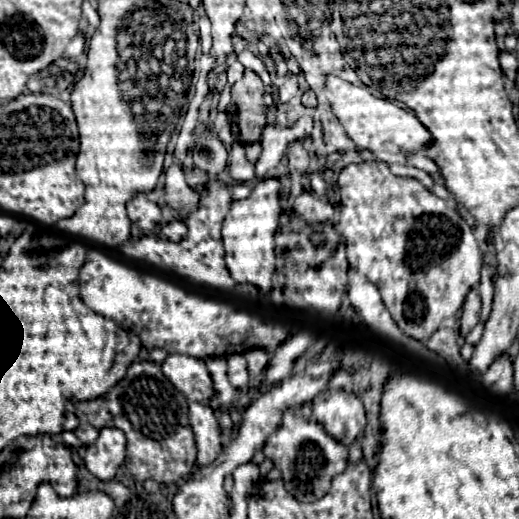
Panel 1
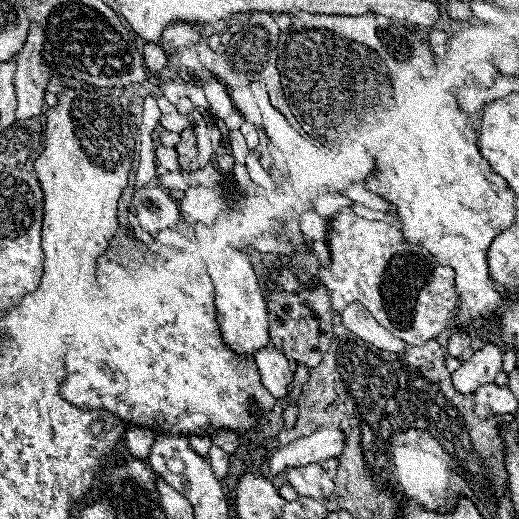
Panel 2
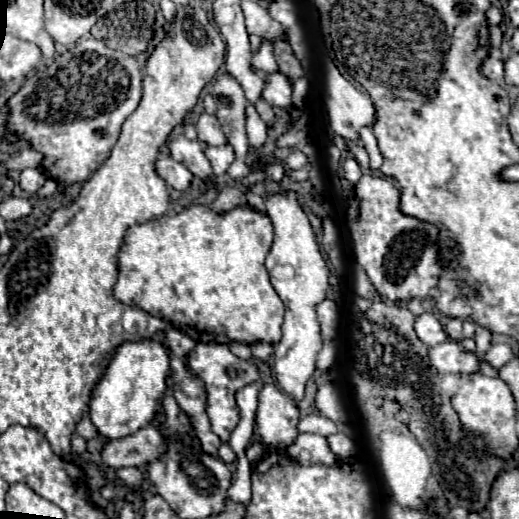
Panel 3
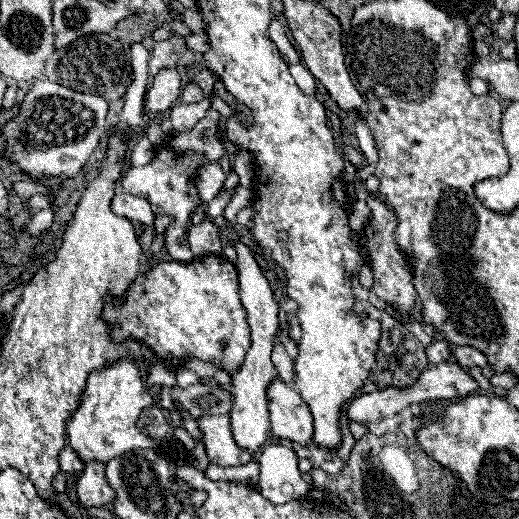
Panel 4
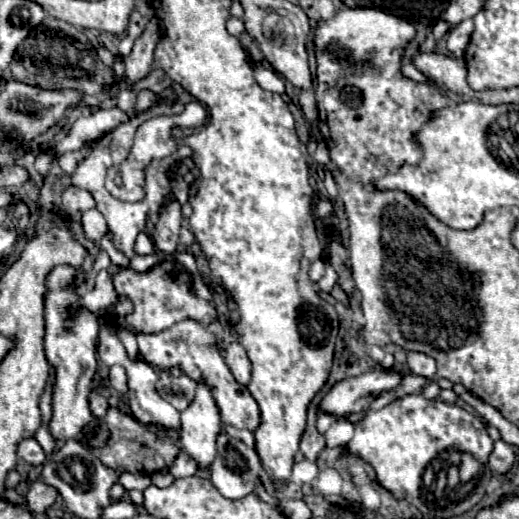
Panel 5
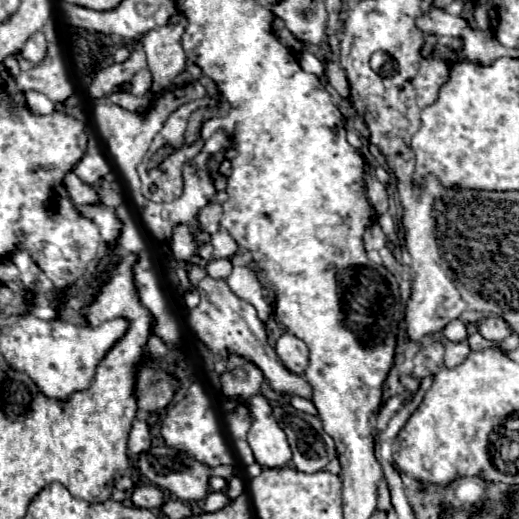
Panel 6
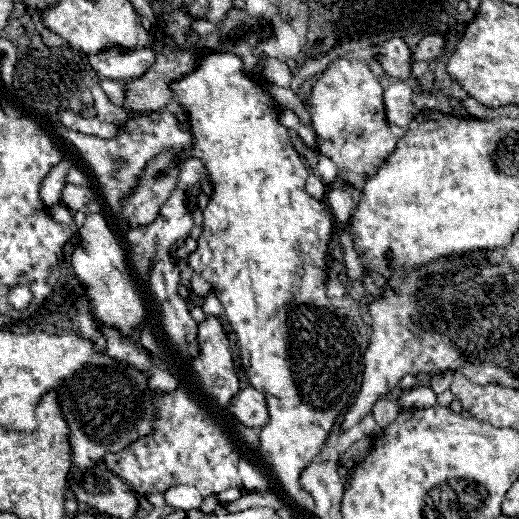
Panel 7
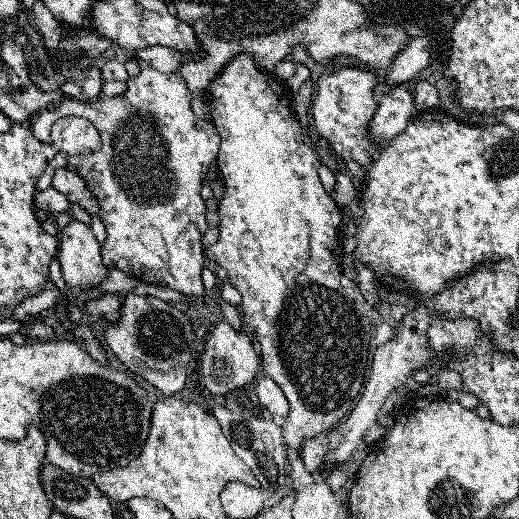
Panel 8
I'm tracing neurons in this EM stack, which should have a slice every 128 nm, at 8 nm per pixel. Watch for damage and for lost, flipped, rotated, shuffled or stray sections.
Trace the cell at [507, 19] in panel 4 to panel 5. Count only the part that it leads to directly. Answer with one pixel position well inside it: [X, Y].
[460, 36]

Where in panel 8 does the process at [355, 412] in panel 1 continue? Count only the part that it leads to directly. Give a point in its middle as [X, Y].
[155, 154]

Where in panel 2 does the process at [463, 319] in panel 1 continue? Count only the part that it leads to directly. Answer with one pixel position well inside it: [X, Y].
[461, 341]

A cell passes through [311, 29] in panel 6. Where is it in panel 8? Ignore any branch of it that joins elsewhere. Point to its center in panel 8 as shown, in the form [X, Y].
[285, 70]

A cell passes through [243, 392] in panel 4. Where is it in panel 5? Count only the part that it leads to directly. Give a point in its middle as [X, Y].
[200, 422]

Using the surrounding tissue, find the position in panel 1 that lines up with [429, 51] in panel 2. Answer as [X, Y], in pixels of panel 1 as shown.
[492, 0]

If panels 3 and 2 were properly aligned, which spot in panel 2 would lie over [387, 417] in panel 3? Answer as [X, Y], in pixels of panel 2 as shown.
[413, 453]

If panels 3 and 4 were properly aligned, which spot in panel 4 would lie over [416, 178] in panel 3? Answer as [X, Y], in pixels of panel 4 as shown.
[421, 195]

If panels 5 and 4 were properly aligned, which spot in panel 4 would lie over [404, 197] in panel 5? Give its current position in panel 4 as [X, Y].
[448, 198]

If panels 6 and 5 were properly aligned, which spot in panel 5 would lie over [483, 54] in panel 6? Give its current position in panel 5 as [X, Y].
[448, 98]

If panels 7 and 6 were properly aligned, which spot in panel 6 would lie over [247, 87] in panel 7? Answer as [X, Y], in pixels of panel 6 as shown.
[275, 45]

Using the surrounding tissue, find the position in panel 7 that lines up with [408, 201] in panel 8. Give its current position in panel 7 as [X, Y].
[399, 208]

